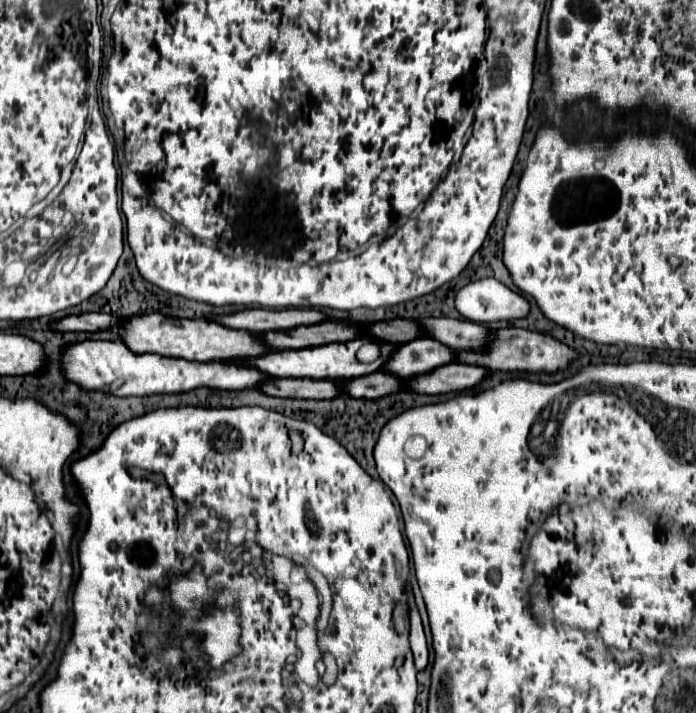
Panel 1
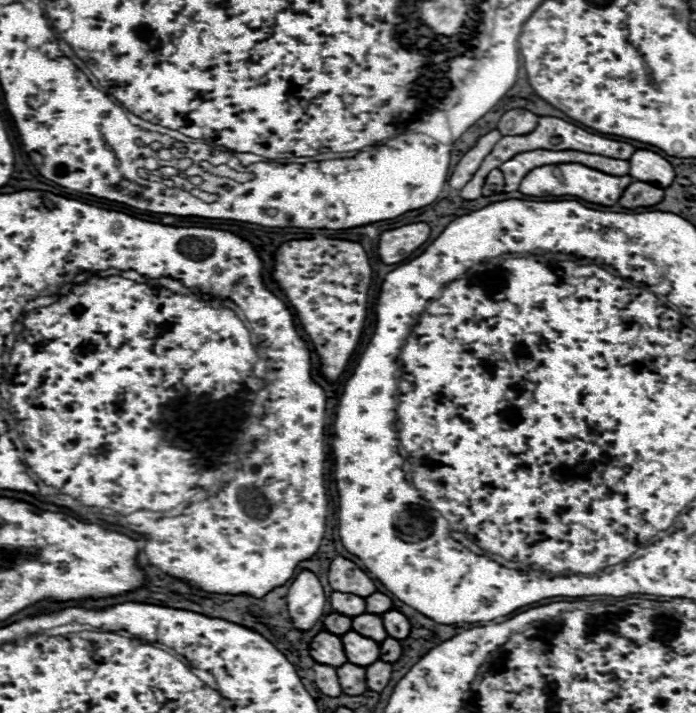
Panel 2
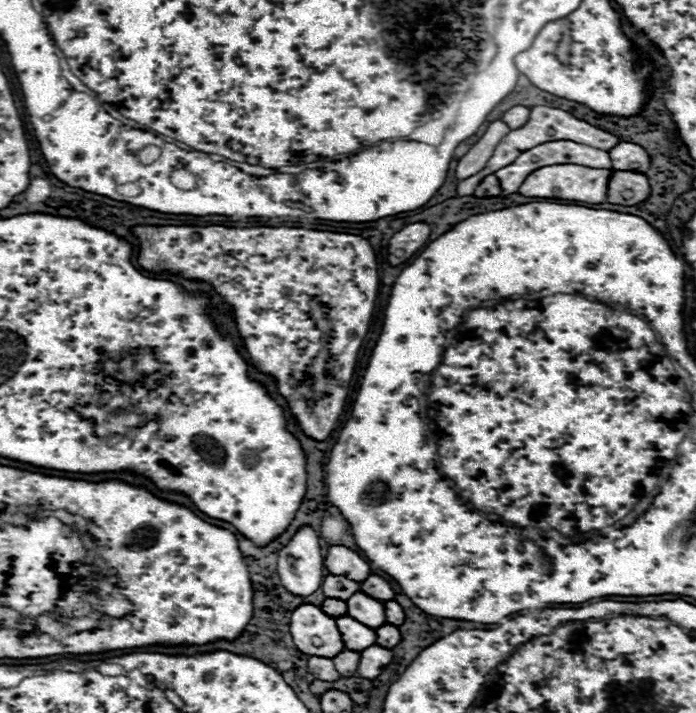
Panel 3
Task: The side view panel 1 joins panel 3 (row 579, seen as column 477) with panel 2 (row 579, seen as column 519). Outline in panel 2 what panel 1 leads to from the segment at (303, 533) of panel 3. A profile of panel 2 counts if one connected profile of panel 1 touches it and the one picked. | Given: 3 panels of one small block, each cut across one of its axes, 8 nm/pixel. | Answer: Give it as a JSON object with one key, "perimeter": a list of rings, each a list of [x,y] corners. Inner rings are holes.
{"perimeter":[[[300,570],[288,588],[286,604],[296,628],[312,628],[312,624],[322,616],[322,608],[326,604],[318,576],[310,570]]]}

